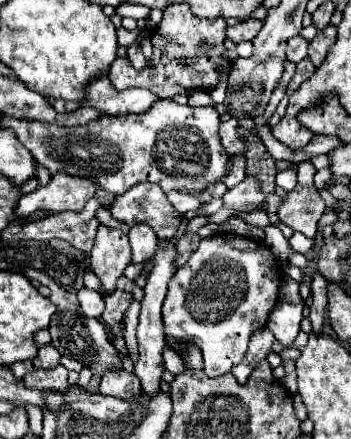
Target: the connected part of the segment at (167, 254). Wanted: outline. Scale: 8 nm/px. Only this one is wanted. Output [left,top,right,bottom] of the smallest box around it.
[134,240,176,396]

